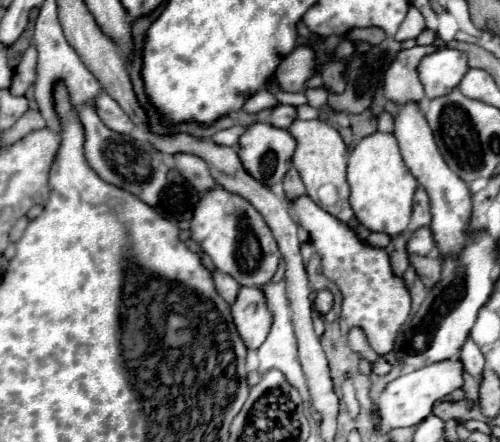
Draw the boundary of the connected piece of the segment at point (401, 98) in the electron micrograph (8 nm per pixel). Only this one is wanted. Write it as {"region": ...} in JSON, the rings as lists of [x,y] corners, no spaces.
{"region":[[[414,46],[410,50],[400,50],[392,64],[386,70],[386,86],[384,94],[388,100],[392,100],[398,106],[404,106],[408,102],[426,102],[424,88],[418,80],[418,64],[426,54],[432,54],[438,50],[436,46]]]}

